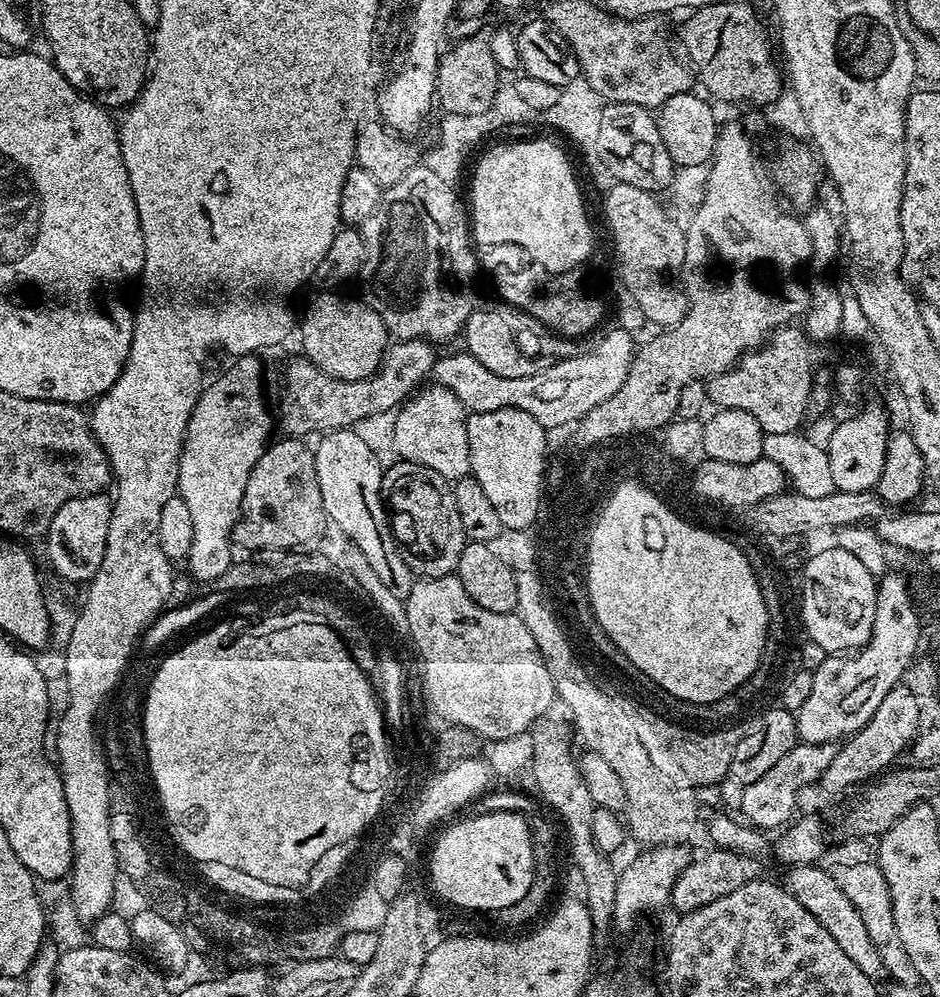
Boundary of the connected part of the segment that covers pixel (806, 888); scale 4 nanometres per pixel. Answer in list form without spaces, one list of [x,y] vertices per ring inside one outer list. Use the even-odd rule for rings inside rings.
[[[816,862],[791,865],[787,869],[788,877],[782,880],[783,887],[788,889],[791,896],[798,898],[798,902],[802,902],[802,906],[806,906],[806,910],[810,910],[814,918],[818,918],[818,922],[822,922],[822,927],[830,933],[830,938],[838,942],[838,947],[850,957],[854,966],[858,966],[858,970],[862,970],[862,974],[866,974],[866,978],[883,981],[886,971],[882,954],[878,954],[878,946],[874,946],[874,938],[870,938],[870,930],[866,930],[866,925],[862,922],[862,914],[858,914],[858,910],[854,910],[854,902],[846,898],[843,883],[837,877],[835,880],[826,869],[819,868],[820,866]]]

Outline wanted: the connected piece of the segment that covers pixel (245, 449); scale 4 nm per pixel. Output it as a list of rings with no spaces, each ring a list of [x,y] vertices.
[[[255,355],[242,356],[235,361],[232,372],[220,376],[212,385],[201,391],[198,402],[190,414],[190,422],[186,426],[184,445],[178,466],[178,486],[176,491],[186,502],[190,510],[190,526],[192,527],[192,545],[186,557],[188,572],[196,580],[208,584],[228,572],[232,564],[232,528],[241,519],[241,508],[247,490],[247,478],[251,468],[262,457],[270,444],[272,428],[274,432],[274,416],[268,413],[264,405],[264,396],[260,393],[260,364]]]

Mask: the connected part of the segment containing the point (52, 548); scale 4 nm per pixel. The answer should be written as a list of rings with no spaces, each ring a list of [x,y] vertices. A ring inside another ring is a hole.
[[[104,492],[86,494],[78,498],[70,498],[54,514],[46,533],[48,540],[48,560],[74,583],[83,585],[98,574],[98,566],[102,566],[102,558],[106,554],[106,534],[110,534],[110,518],[112,517],[113,501],[107,500]]]

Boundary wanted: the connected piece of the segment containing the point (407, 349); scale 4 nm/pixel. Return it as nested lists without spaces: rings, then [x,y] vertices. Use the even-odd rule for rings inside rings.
[[[398,340],[389,343],[380,369],[370,379],[358,382],[342,382],[338,378],[330,378],[322,370],[318,370],[318,366],[314,366],[306,359],[292,360],[284,372],[284,393],[280,396],[280,416],[278,412],[279,431],[281,428],[284,431],[281,433],[285,437],[308,438],[311,432],[323,434],[334,432],[337,428],[352,428],[358,421],[370,418],[371,415],[399,409],[425,383],[423,380],[431,375],[437,359],[437,349],[427,340]]]

